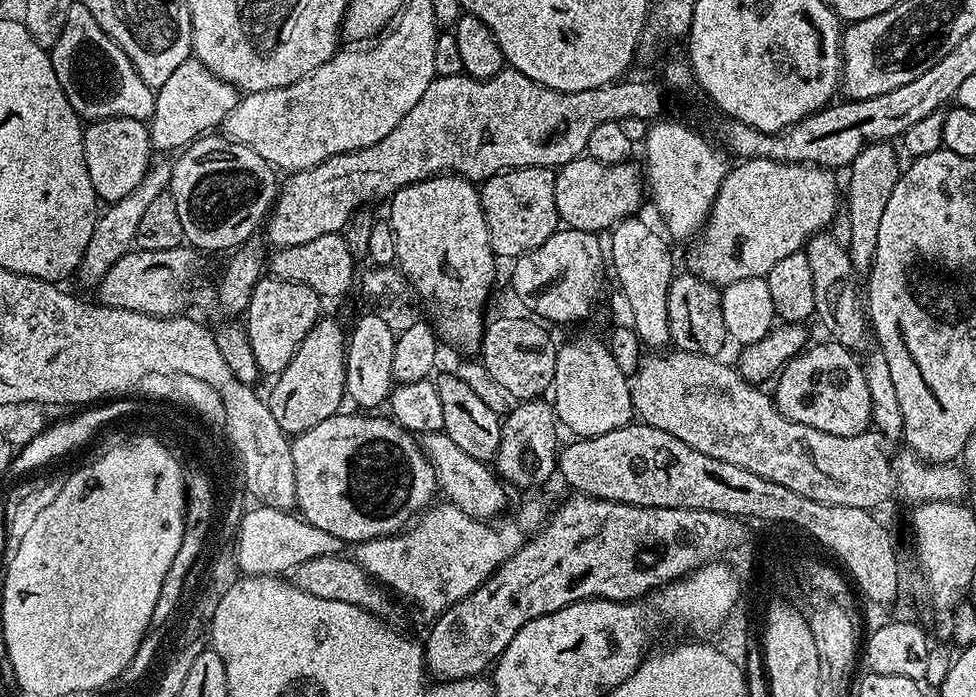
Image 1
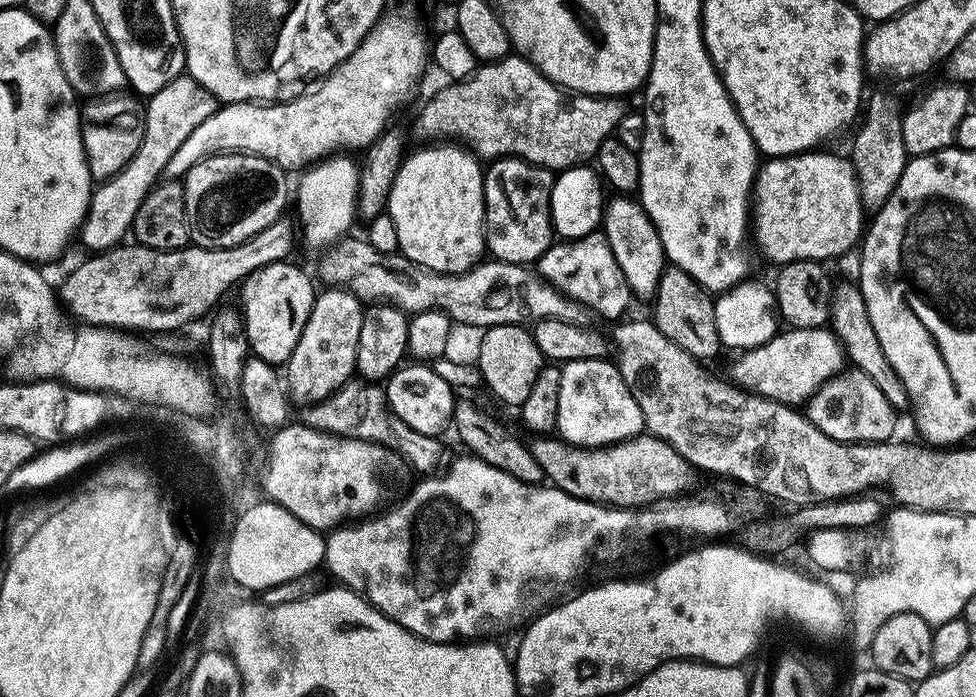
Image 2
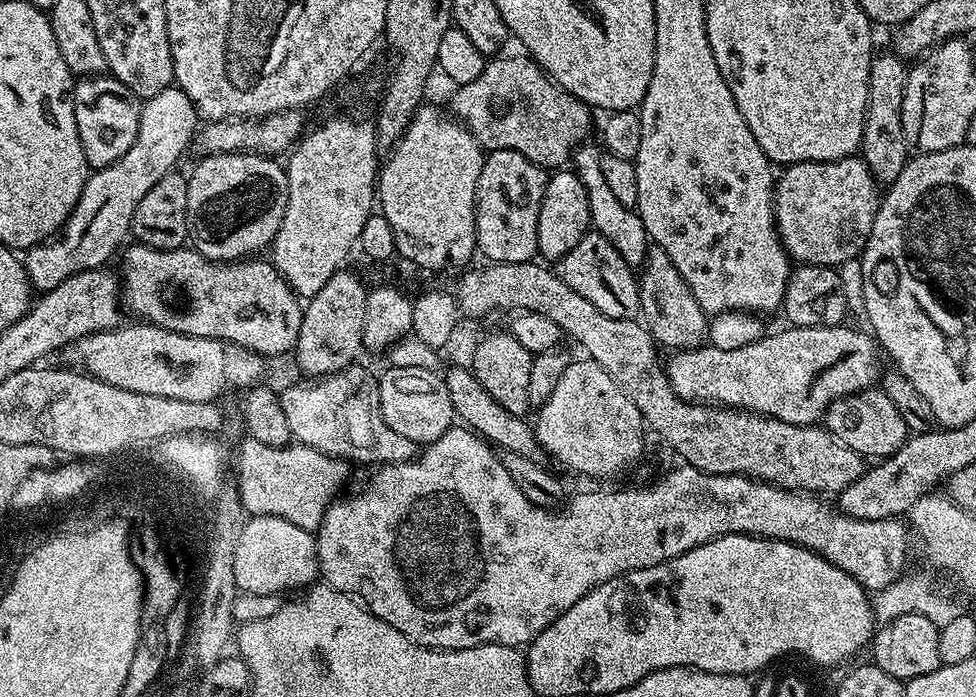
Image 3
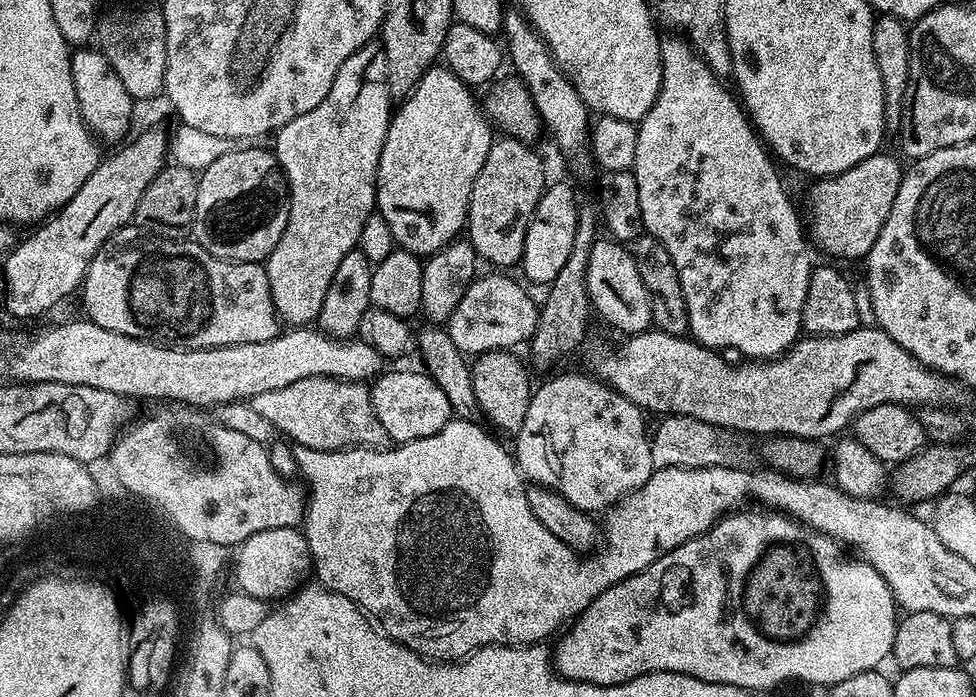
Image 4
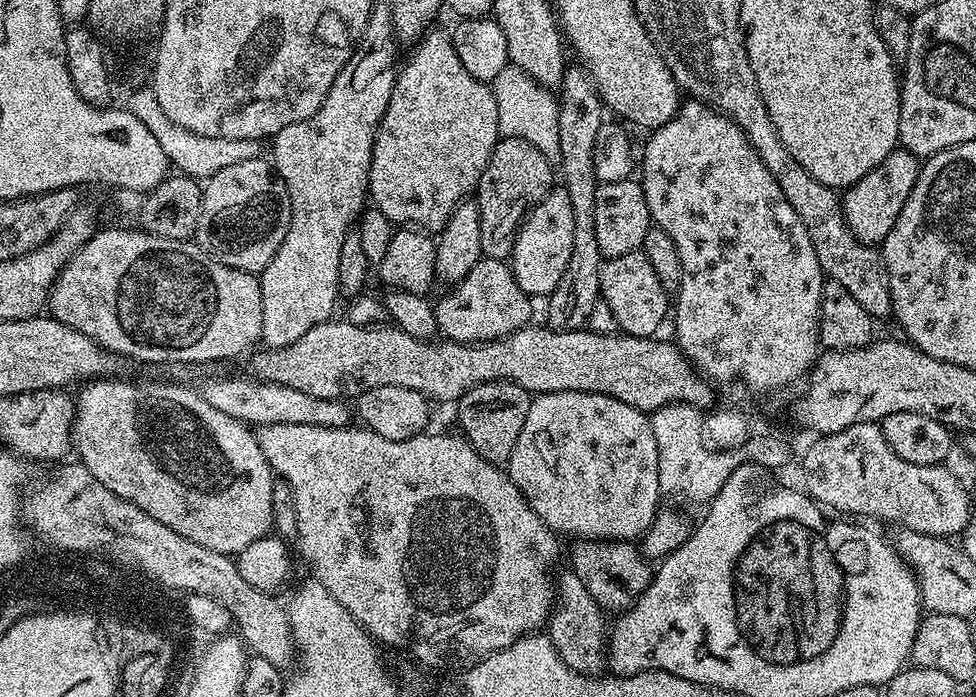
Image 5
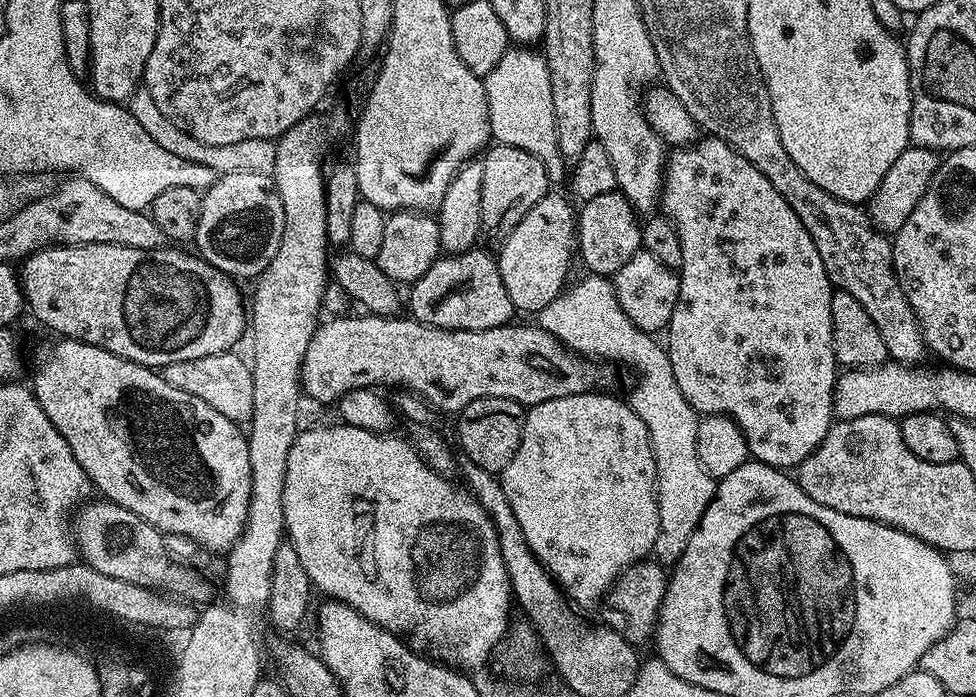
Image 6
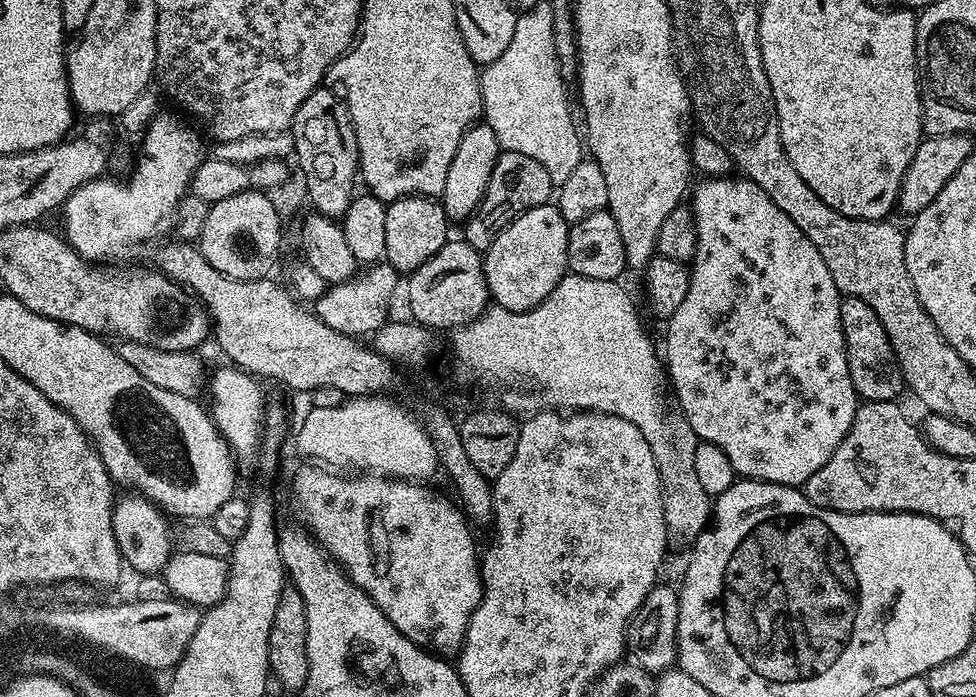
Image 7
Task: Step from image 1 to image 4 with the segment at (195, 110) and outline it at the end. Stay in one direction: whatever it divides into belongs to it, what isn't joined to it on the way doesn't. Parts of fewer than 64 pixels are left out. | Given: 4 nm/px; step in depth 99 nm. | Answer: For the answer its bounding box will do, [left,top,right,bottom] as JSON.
[3,128,170,316]

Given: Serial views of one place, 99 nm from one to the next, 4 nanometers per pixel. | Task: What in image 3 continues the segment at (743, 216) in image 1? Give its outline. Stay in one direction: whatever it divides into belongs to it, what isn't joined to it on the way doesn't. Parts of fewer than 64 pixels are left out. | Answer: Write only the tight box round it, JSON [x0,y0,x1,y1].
[774,155,882,266]

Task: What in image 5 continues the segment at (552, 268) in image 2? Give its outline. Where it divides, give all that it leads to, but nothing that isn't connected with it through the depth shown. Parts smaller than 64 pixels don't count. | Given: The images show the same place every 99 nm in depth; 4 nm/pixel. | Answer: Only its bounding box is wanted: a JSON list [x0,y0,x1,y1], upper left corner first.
[600,250,670,337]

